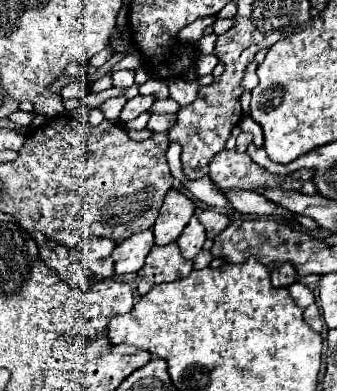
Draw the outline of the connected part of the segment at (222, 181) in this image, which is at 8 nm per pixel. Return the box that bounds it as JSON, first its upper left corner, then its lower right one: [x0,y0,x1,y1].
[209,149,313,193]

